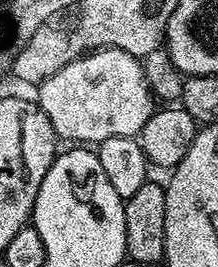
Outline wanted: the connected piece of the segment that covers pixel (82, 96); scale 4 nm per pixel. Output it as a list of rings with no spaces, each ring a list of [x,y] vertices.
[[[99,48],[63,66],[36,89],[35,102],[62,141],[96,146],[116,136],[136,137],[155,111],[155,97],[145,77],[144,63],[118,48]]]

